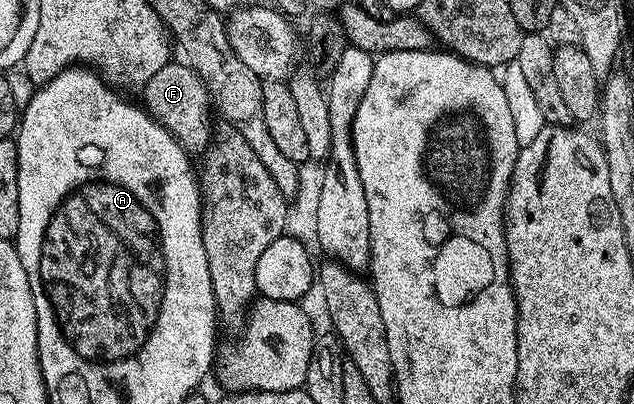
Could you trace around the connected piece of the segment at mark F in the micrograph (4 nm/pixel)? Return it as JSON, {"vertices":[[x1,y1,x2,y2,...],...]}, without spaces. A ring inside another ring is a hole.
{"vertices":[[174,60,167,62,165,68,154,73,153,77,144,84,141,97,147,113,155,121,160,122,171,135,179,139,184,150,202,151,208,145,213,132,209,126,207,128,207,106,209,110,207,85,191,67,183,66]]}

